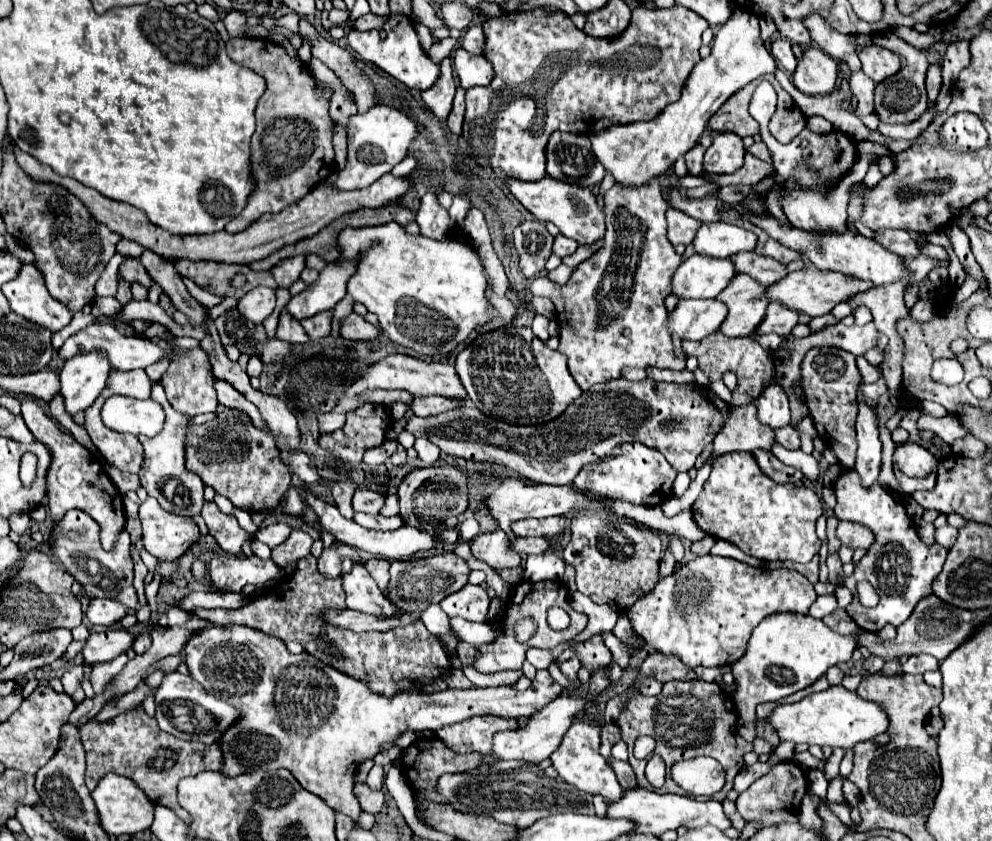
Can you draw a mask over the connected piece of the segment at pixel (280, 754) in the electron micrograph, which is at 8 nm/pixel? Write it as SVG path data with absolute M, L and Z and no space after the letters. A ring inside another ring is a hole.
M210 624L210 630L204 630L204 634L196 634L186 644L186 658L192 678L202 682L202 686L206 686L206 690L210 690L210 694L214 694L216 698L232 702L232 706L238 706L238 710L242 710L242 722L238 722L234 730L228 730L218 742L224 752L222 772L226 772L226 776L238 776L242 772L258 770L262 766L264 770L286 768L308 792L320 796L330 808L350 816L352 820L360 818L360 804L352 792L352 776L356 774L358 764L372 758L380 750L380 744L392 744L408 728L418 732L434 732L446 724L456 724L482 714L494 714L504 718L528 718L530 714L536 714L548 702L562 694L562 686L552 680L548 670L538 670L536 678L532 680L532 686L524 692L518 692L514 688L472 686L468 690L442 690L434 694L404 690L394 696L382 696L372 692L366 682L358 682L356 678L320 662L318 658L306 652L290 654L282 640L266 636L258 630L250 630L246 626Z

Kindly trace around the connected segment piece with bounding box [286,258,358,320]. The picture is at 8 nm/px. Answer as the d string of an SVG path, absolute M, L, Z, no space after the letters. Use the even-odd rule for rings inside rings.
M358 258L328 264L312 286L292 296L292 300L286 304L286 312L296 320L304 320L318 312L332 310L346 296L346 284L356 272L356 266Z

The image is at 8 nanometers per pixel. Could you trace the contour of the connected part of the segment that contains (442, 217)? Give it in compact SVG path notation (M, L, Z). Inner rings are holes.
M428 192L422 198L422 206L416 214L416 222L420 226L420 234L434 240L446 240L454 228L448 218L448 210L438 206L434 192Z

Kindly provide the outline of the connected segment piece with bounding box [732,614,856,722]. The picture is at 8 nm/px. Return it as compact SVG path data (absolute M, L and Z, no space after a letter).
M774 614L764 618L748 642L746 654L732 664L732 674L736 678L734 704L742 720L752 722L754 710L760 702L776 702L798 690L808 688L828 668L844 664L852 658L856 640L830 630L822 620L802 614Z

